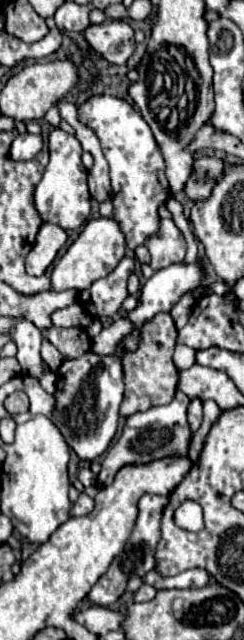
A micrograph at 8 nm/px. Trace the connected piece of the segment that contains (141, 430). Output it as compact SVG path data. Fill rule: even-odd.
M176 391L174 399L168 405L152 407L148 411L130 415L126 419L126 425L122 429L120 439L104 455L102 469L100 469L98 479L96 479L98 487L106 487L108 483L112 483L116 471L124 465L148 463L152 459L162 459L168 455L186 455L188 445L190 445L190 437L192 437L192 433L188 431L188 419L186 419L188 403L190 403L190 399L182 391Z

